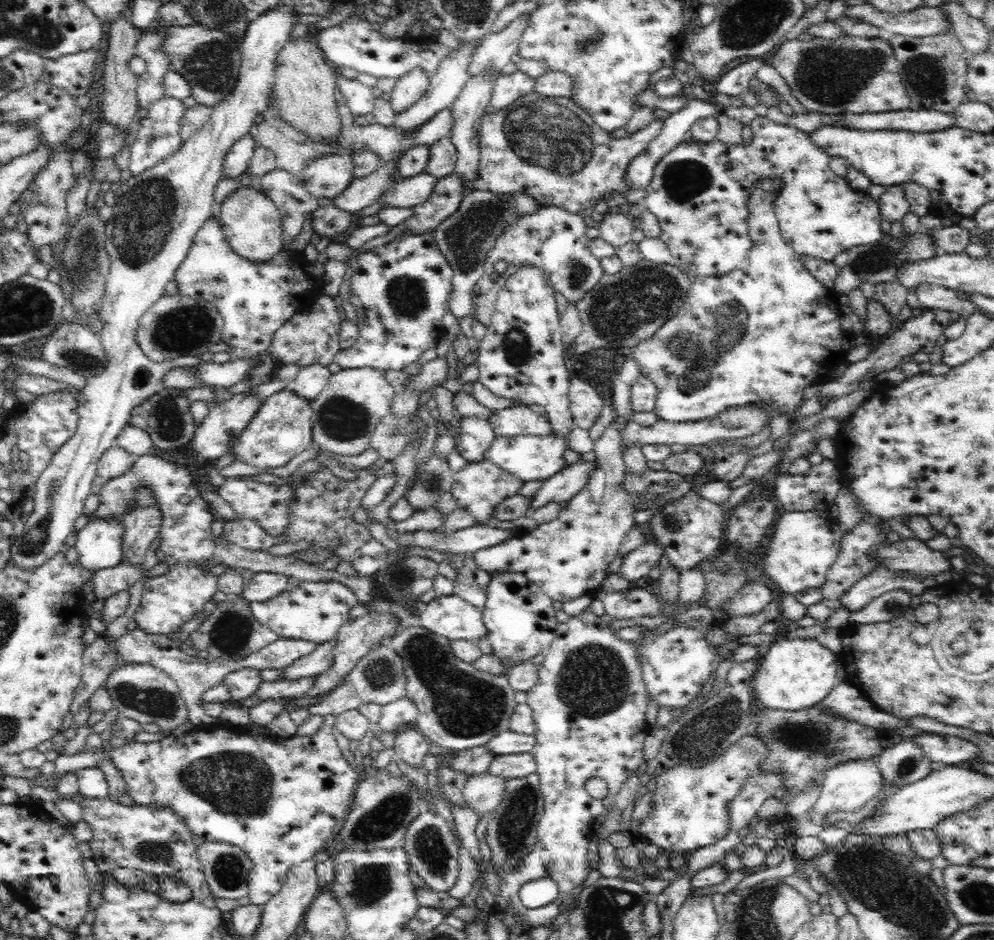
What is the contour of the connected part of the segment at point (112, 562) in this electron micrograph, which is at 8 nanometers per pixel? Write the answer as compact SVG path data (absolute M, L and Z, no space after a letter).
M94 519L76 535L78 564L84 570L98 570L120 565L122 523L116 519Z

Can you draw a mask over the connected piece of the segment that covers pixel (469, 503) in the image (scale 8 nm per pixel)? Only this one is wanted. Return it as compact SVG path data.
M484 460L479 463L468 463L461 470L453 474L454 484L451 494L456 498L458 506L466 512L470 512L476 520L488 520L494 506L502 502L506 497L516 495L523 480L498 468L498 466Z

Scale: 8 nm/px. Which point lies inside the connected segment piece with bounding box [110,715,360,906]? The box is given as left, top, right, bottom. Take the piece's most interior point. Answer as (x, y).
(280, 799)

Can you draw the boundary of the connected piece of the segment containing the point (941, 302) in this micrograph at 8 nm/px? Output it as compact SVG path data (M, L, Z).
M920 284L914 291L918 295L920 306L928 311L939 310L947 314L956 314L965 320L977 310L967 299L959 298L956 291L937 285Z

